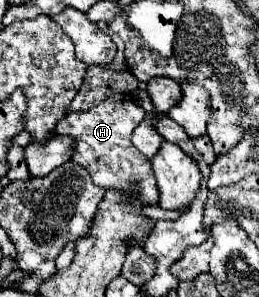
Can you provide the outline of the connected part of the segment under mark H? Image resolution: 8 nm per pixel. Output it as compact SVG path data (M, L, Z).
M116 93L98 103L96 107L80 113L68 113L58 125L56 133L70 135L76 141L72 161L82 165L92 181L102 189L116 189L126 193L130 205L152 205L158 203L158 189L150 161L144 159L138 149L134 149L130 135L144 119L144 109L128 93Z

